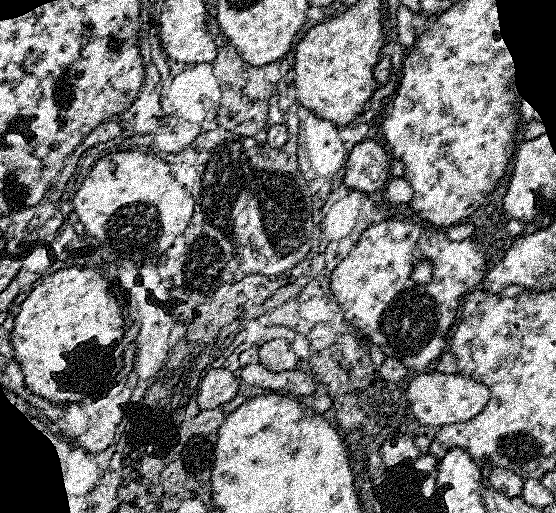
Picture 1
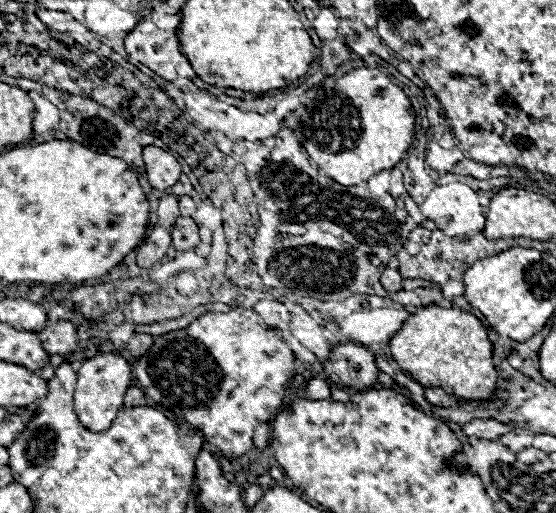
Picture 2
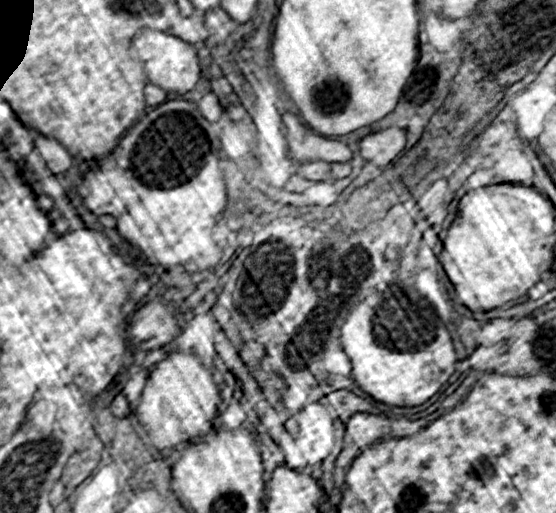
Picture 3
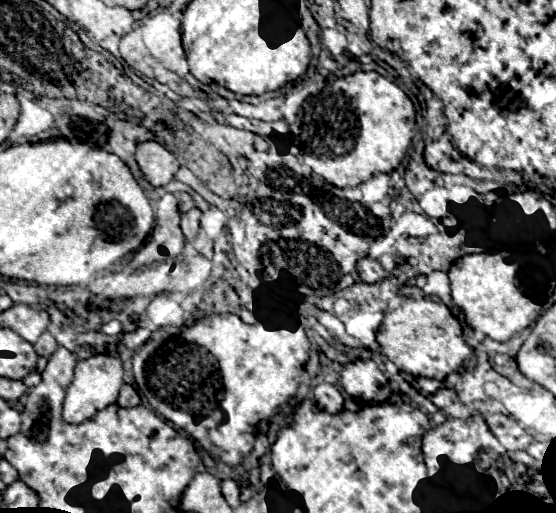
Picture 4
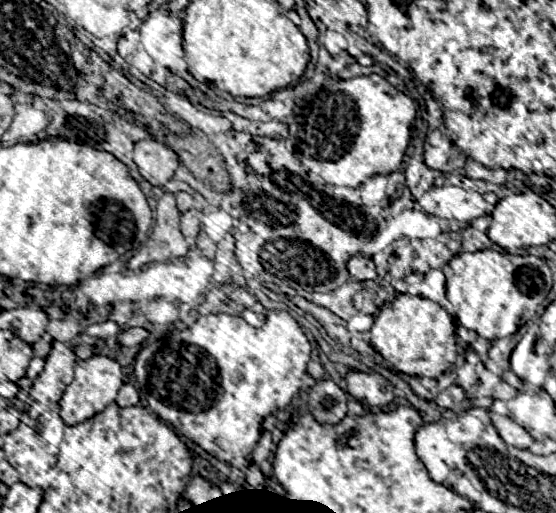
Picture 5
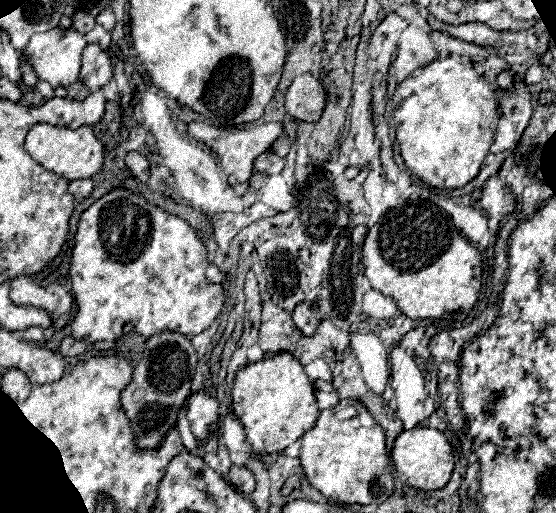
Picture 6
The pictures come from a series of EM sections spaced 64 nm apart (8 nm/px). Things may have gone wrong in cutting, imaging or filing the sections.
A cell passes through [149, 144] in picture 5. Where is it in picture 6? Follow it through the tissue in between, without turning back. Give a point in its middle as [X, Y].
[305, 100]

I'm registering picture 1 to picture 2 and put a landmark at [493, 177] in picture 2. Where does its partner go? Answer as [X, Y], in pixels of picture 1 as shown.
[155, 63]

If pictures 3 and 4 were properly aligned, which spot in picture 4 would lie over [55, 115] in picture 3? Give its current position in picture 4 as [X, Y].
[160, 493]

